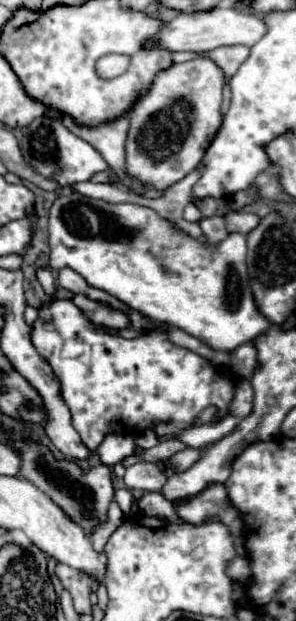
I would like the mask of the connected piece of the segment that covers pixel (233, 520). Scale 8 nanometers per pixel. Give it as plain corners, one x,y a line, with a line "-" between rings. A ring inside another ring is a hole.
212,484
196,498
176,504
176,512
188,524
204,524
204,520
216,518
226,524
232,538
238,538
242,534
240,512
230,504
222,484

